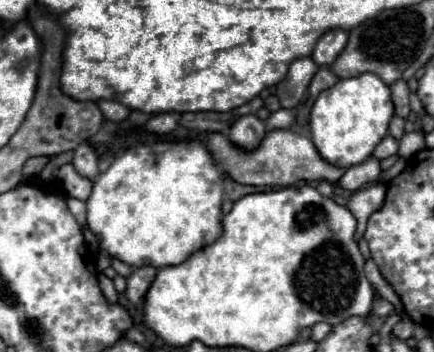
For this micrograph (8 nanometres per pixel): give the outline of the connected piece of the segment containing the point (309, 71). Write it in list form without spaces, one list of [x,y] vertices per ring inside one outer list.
[[[311,57],[295,59],[289,65],[289,73],[287,73],[287,77],[281,85],[283,89],[279,89],[279,93],[277,93],[283,107],[293,109],[301,101],[301,97],[307,91],[307,87],[309,87],[317,69],[319,69],[319,65]]]

